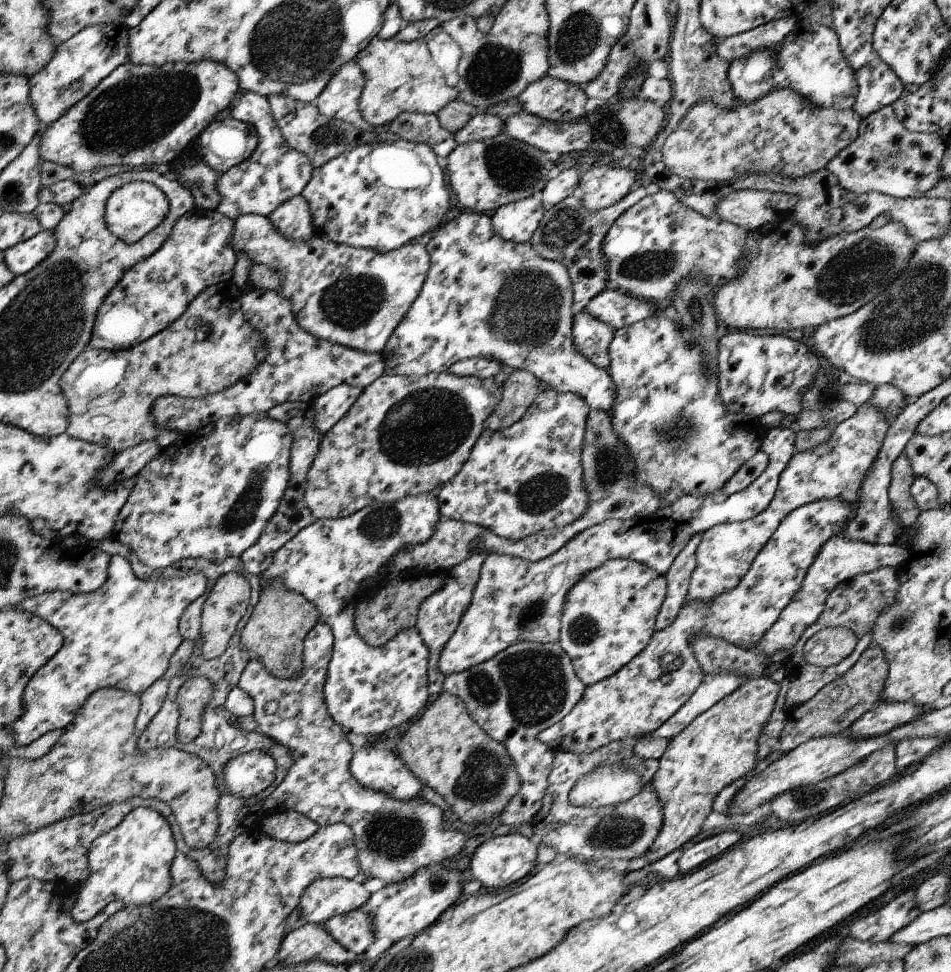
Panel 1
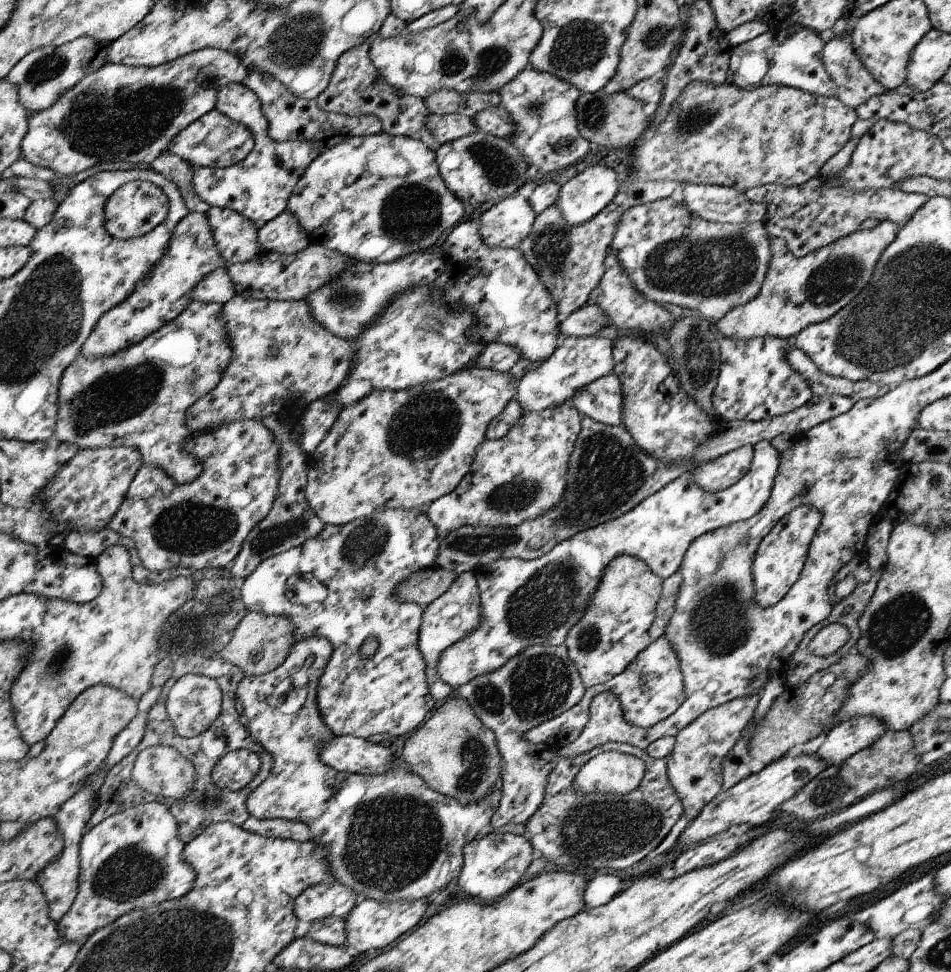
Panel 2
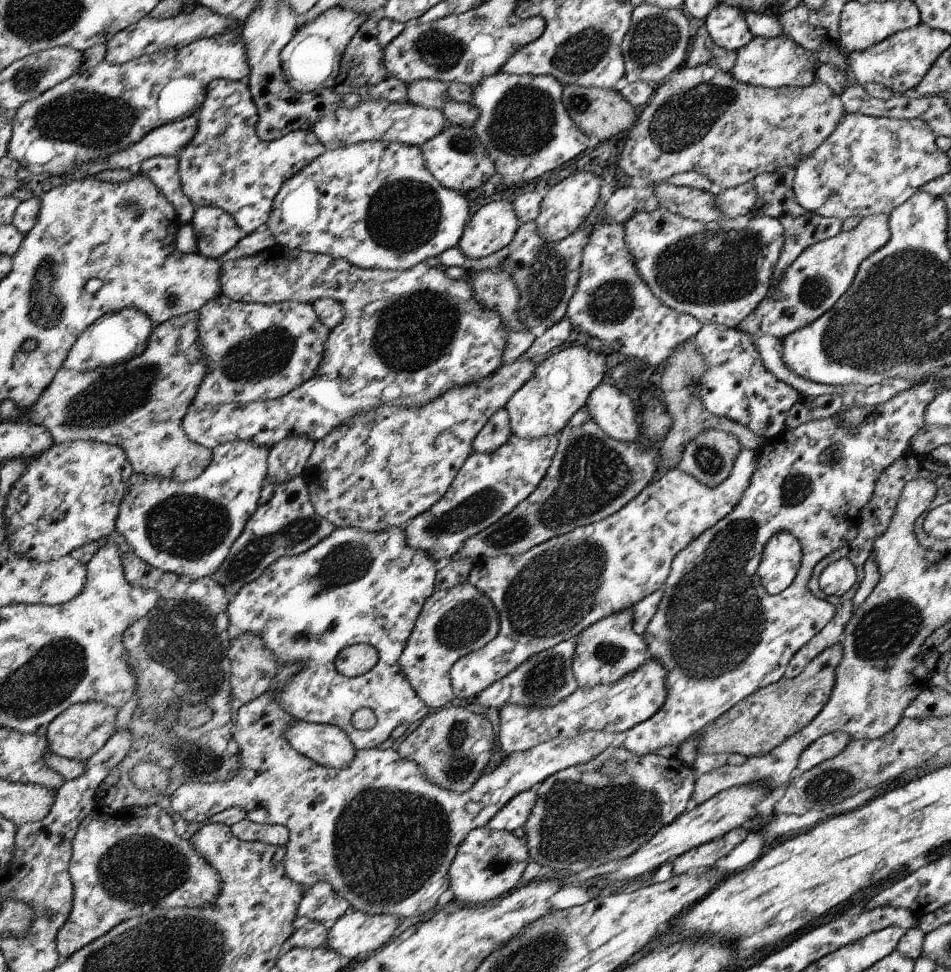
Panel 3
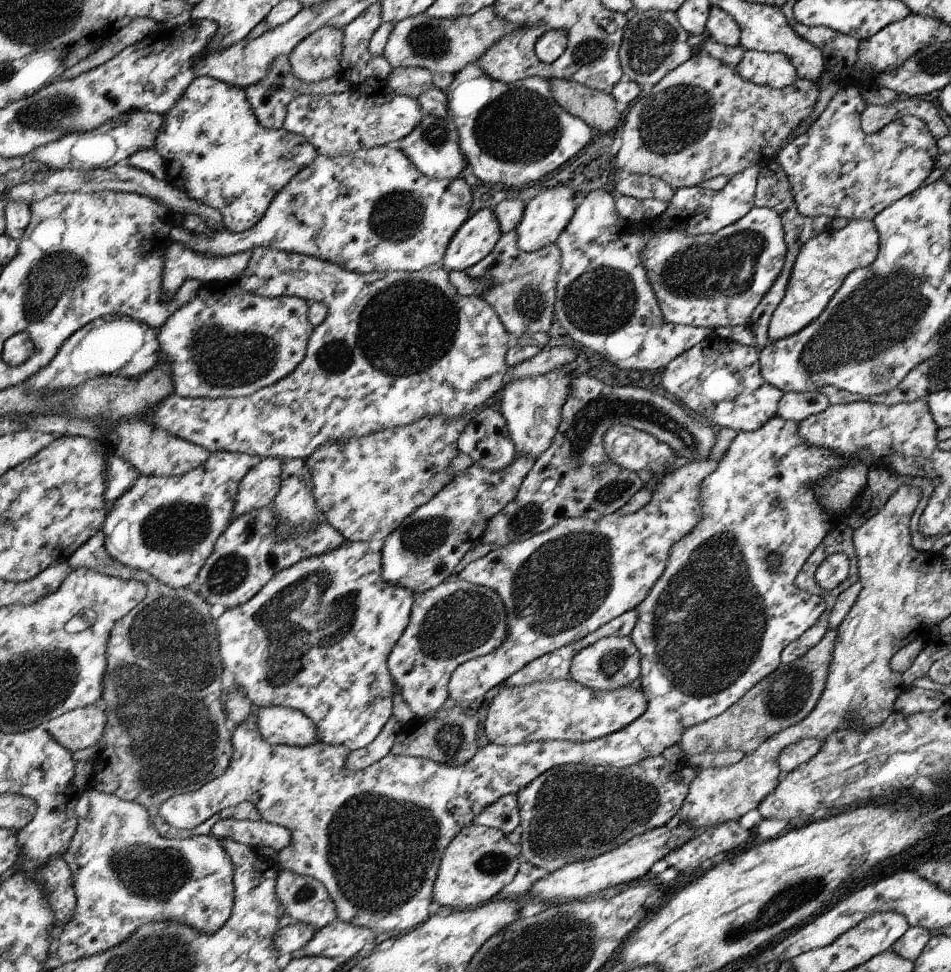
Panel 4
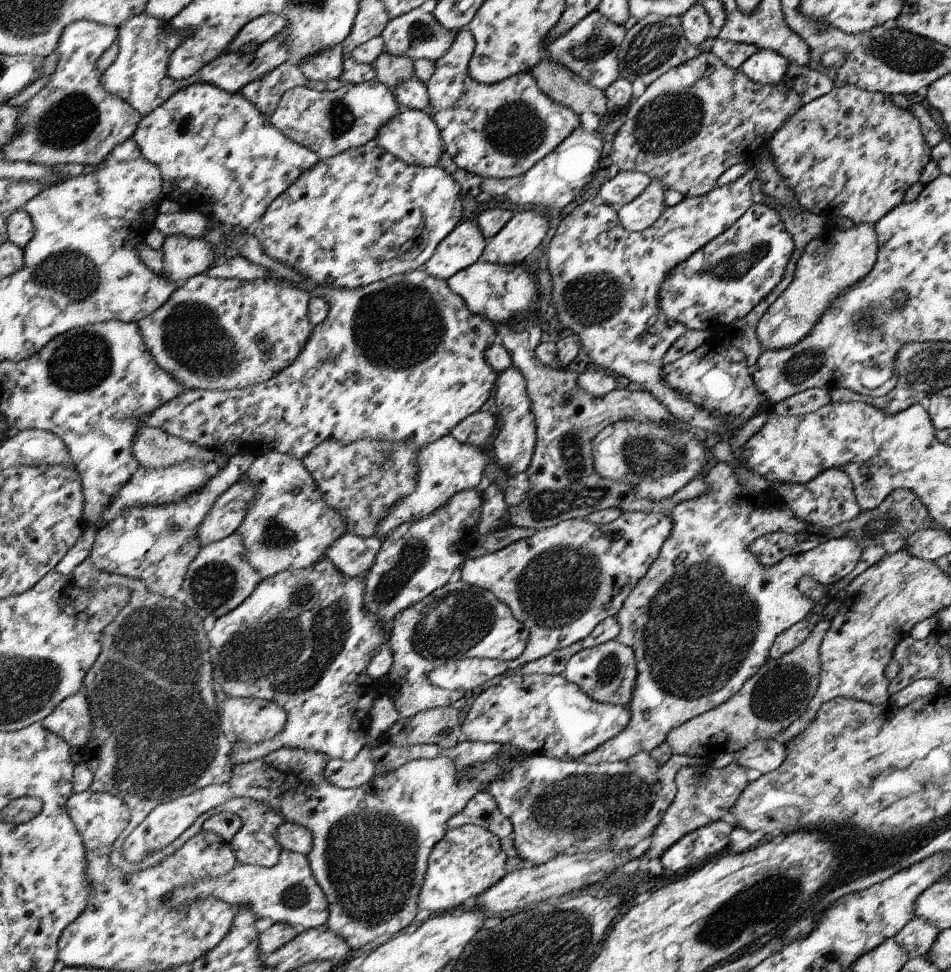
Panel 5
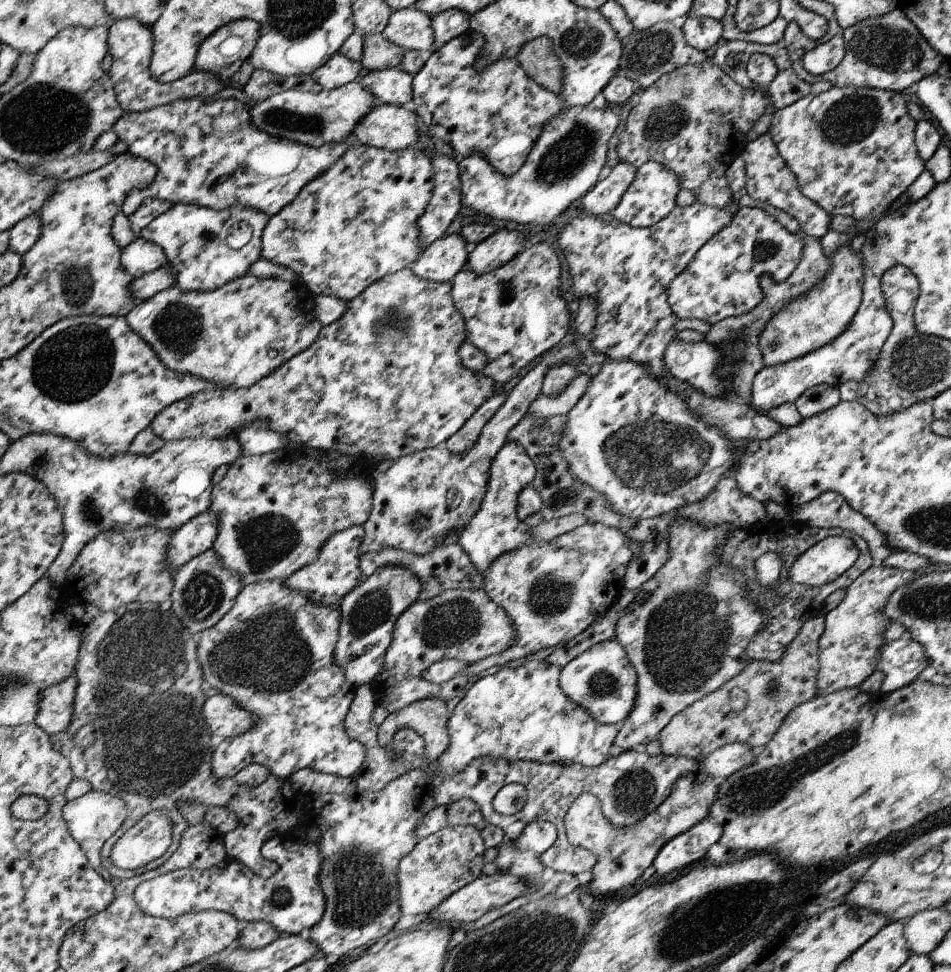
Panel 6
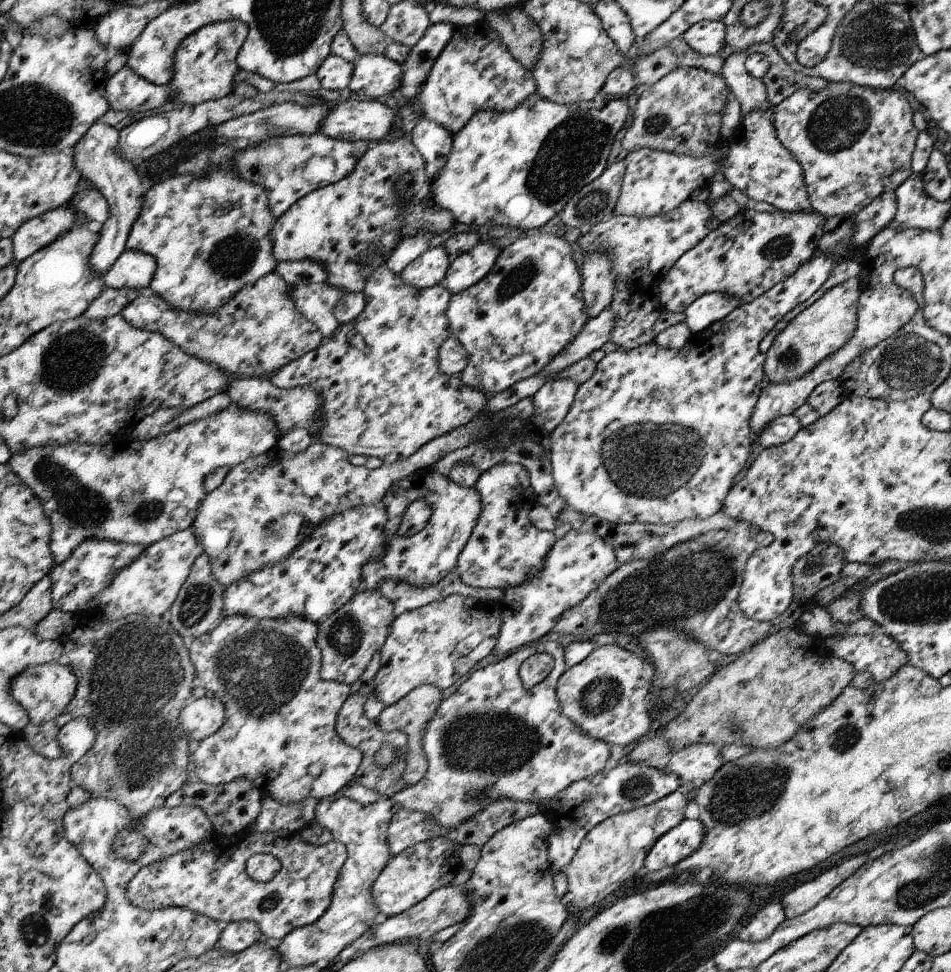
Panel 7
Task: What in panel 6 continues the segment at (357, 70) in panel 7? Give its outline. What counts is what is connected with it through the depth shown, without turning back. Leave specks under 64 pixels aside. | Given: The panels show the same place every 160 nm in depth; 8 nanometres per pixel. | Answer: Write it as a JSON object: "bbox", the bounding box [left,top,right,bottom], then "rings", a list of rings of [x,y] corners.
{"bbox":[359,67,412,107],"rings":[[[393,67],[368,71],[359,81],[377,103],[404,107],[412,101],[412,80],[412,74]]]}

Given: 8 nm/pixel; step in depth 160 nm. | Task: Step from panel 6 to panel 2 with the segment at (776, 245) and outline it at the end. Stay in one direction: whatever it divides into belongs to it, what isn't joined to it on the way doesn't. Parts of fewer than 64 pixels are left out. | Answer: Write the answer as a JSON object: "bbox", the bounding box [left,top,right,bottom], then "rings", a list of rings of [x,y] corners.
{"bbox":[608,197,773,322],"rings":[[[671,197],[658,199],[653,203],[630,207],[626,210],[624,216],[622,216],[620,224],[617,226],[617,230],[614,231],[612,246],[608,248],[608,251],[618,259],[620,266],[625,270],[626,274],[630,276],[634,288],[637,288],[638,292],[646,294],[648,300],[657,303],[660,302],[660,304],[676,304],[676,306],[681,306],[685,311],[700,311],[704,318],[714,322],[724,318],[724,316],[732,311],[734,307],[740,307],[743,304],[748,303],[749,300],[757,298],[764,284],[765,276],[768,274],[769,264],[773,256],[770,234],[765,227],[765,224],[762,222],[736,224],[715,223],[709,220],[704,220],[702,217],[694,215],[692,210],[689,209],[686,204],[678,203]]]}

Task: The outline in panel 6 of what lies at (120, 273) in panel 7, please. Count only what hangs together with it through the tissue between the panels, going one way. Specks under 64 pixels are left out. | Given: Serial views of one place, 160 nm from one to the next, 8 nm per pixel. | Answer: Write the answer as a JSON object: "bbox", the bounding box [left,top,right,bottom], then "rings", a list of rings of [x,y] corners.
{"bbox":[120,236,168,277],"rings":[[[139,236],[120,250],[120,266],[124,272],[128,270],[133,277],[154,272],[167,263],[168,258],[158,244],[142,240]]]}

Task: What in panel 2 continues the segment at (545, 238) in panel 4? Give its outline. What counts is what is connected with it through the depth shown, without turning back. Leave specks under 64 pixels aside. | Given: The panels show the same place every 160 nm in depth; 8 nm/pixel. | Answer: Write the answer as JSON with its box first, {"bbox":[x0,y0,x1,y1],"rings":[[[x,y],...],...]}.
{"bbox":[556,166,621,226],"rings":[[[608,166],[586,168],[561,186],[556,202],[572,226],[593,219],[621,190],[618,174]]]}

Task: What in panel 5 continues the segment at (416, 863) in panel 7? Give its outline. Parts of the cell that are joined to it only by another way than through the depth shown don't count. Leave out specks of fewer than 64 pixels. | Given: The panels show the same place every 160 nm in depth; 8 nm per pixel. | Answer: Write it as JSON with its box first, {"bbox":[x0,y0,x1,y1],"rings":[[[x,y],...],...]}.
{"bbox":[418,825,508,916],"rings":[[[462,825],[446,831],[445,838],[436,844],[429,856],[428,872],[418,901],[419,912],[431,916],[456,911],[466,898],[482,894],[508,874],[506,860],[500,839],[487,828]]]}

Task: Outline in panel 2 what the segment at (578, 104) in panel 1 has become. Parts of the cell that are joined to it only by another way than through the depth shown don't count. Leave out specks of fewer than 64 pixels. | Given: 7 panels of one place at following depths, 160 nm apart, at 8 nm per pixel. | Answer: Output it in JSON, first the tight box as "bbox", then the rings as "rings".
{"bbox":[498,66,590,175],"rings":[[[530,66],[512,82],[505,84],[498,94],[501,96],[500,106],[515,120],[515,136],[508,140],[522,151],[533,174],[546,175],[570,166],[588,154],[590,144],[584,140],[577,124],[577,100],[582,92],[573,84]]]}

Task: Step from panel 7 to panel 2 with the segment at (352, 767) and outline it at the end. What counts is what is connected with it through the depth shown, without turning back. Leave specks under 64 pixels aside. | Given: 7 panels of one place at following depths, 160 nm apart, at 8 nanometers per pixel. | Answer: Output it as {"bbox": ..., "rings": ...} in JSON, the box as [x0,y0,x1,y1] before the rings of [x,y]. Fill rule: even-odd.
{"bbox":[240,507,440,739],"rings":[[[386,507],[384,511],[378,511],[377,514],[370,515],[355,521],[343,524],[328,524],[326,528],[318,536],[313,536],[302,543],[300,547],[291,548],[289,551],[280,555],[269,557],[258,566],[252,575],[245,578],[245,582],[241,588],[240,596],[246,605],[248,611],[263,612],[267,615],[289,618],[292,622],[294,636],[296,641],[308,639],[311,636],[321,636],[327,638],[330,644],[333,644],[332,658],[329,660],[328,666],[325,668],[324,674],[321,676],[320,686],[317,688],[317,707],[321,711],[321,715],[325,717],[326,724],[333,729],[334,735],[354,735],[367,739],[372,734],[390,734],[392,737],[404,736],[408,732],[412,732],[414,728],[420,726],[420,722],[428,716],[430,708],[434,706],[434,697],[430,694],[426,676],[426,665],[422,652],[419,649],[419,628],[423,615],[423,606],[421,604],[404,602],[397,596],[396,585],[406,580],[413,572],[425,570],[435,564],[436,557],[440,552],[440,534],[437,527],[429,519],[425,508],[412,507],[409,509]],[[370,635],[377,636],[379,642],[375,653],[367,657],[363,655],[361,646]]]}

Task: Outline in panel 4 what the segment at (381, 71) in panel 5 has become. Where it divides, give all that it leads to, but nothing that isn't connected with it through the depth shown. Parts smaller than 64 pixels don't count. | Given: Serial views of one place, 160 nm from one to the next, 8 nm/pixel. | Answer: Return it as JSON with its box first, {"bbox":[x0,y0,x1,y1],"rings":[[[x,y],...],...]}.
{"bbox":[386,67,434,99],"rings":[[[420,67],[392,68],[392,70],[386,85],[395,93],[416,99],[434,87],[433,73],[429,70]]]}

